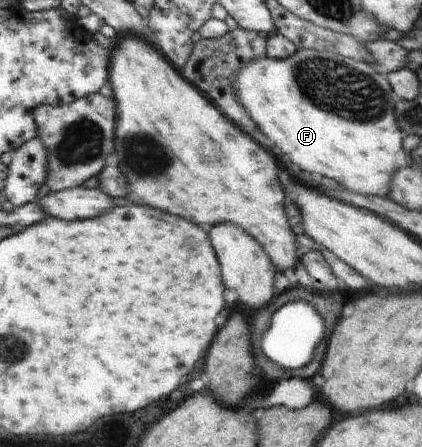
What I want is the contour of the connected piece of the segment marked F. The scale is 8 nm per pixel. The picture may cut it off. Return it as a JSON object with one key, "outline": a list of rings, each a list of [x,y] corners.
{"outline":[[[298,49],[291,56],[287,58],[271,58],[266,54],[246,63],[241,64],[241,68],[237,69],[237,72],[232,78],[231,88],[234,97],[237,98],[237,102],[246,110],[250,119],[255,126],[270,140],[269,146],[273,146],[279,151],[291,165],[299,167],[303,172],[312,175],[329,176],[333,178],[340,185],[343,185],[345,189],[364,195],[387,195],[390,189],[390,182],[394,170],[398,167],[395,163],[395,154],[399,152],[402,147],[405,134],[397,126],[395,103],[400,100],[398,95],[395,95],[391,85],[387,81],[386,77],[380,75],[371,64],[365,61],[358,61],[352,58],[339,56],[329,51],[316,51],[311,49]]]}

